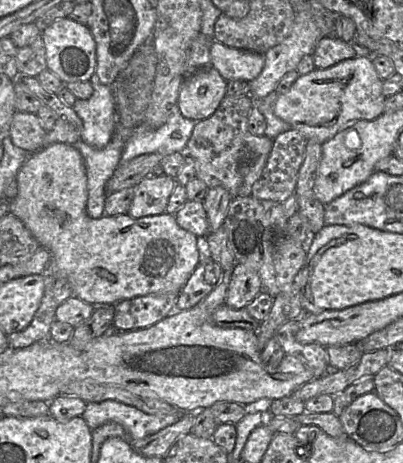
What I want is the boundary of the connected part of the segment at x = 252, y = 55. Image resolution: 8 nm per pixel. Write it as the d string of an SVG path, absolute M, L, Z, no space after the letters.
M214 41L210 47L210 66L215 68L226 80L250 82L264 66L264 54L228 47Z

